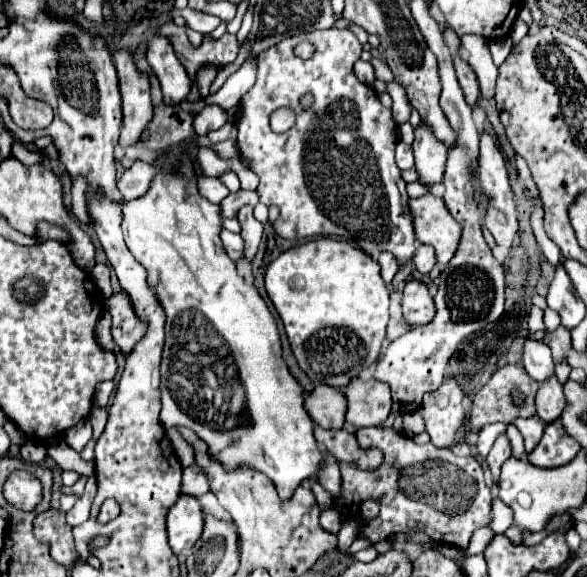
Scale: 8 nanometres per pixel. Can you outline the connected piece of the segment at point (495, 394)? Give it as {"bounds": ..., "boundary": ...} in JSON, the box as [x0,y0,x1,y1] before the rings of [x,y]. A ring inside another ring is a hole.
{"bounds":[465,365,537,431],"boundary":[[[505,365],[501,369],[497,369],[491,379],[479,389],[473,393],[473,403],[471,403],[471,411],[469,411],[469,417],[465,421],[465,425],[471,429],[471,431],[479,431],[483,429],[485,425],[489,423],[505,423],[509,425],[513,419],[517,417],[533,417],[535,415],[535,405],[533,405],[533,399],[535,399],[535,391],[537,391],[537,381],[535,379],[529,379],[529,375],[525,375],[523,367],[521,365]],[[513,391],[519,391],[523,395],[523,403],[517,405],[513,401]]]}

